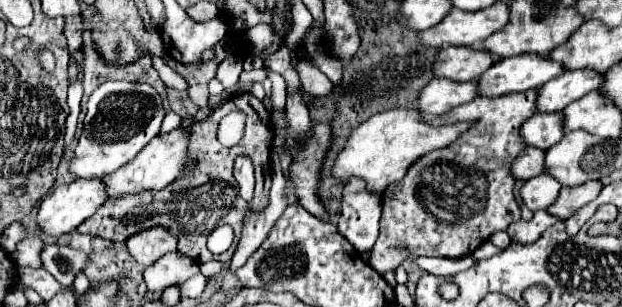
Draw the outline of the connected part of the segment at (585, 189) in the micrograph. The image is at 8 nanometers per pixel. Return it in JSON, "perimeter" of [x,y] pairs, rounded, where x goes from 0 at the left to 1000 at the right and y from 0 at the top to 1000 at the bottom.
{"perimeter":[[[944,590],[931,609],[918,609],[918,616],[902,616],[899,648],[892,655],[892,668],[886,668],[886,700],[912,713],[918,707],[918,694],[924,694],[928,681],[934,681],[937,668],[944,668],[947,655],[953,655],[969,616],[966,590]]]}

